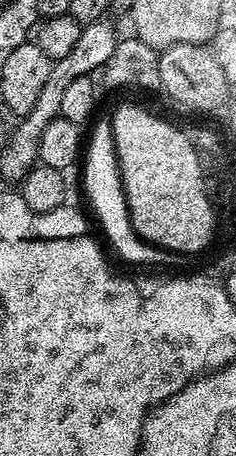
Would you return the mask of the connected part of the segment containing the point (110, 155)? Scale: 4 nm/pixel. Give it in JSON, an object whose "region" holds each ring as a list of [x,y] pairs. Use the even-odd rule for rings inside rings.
{"region":[[[106,116],[100,118],[91,125],[93,128],[86,140],[82,165],[84,164],[84,190],[101,230],[117,254],[132,264],[176,264],[181,262],[181,255],[152,246],[143,241],[135,232],[131,223],[130,209],[127,208],[126,193],[123,190],[122,170],[119,168],[110,118]]]}

